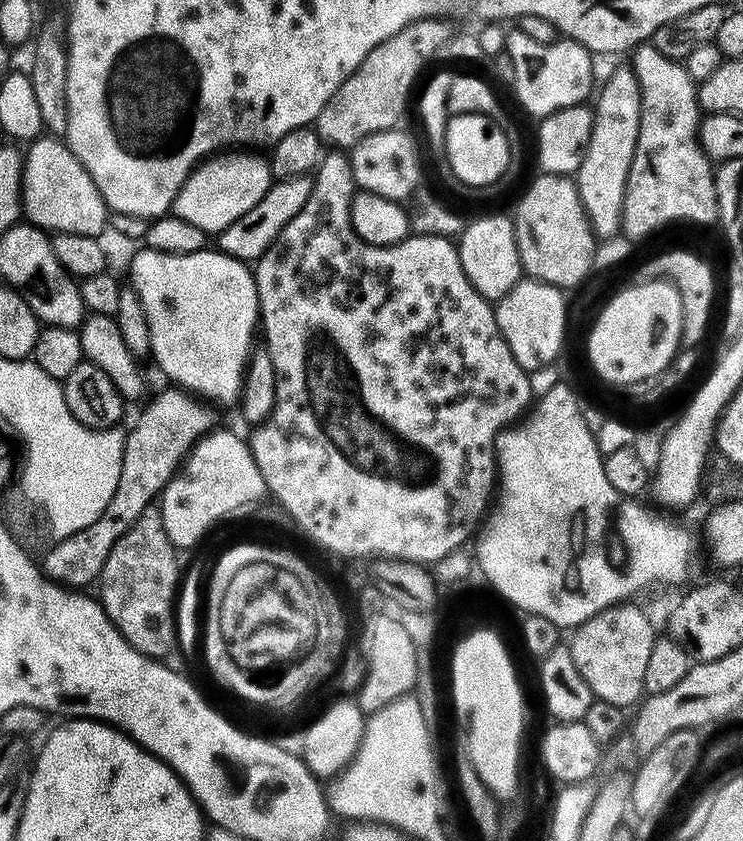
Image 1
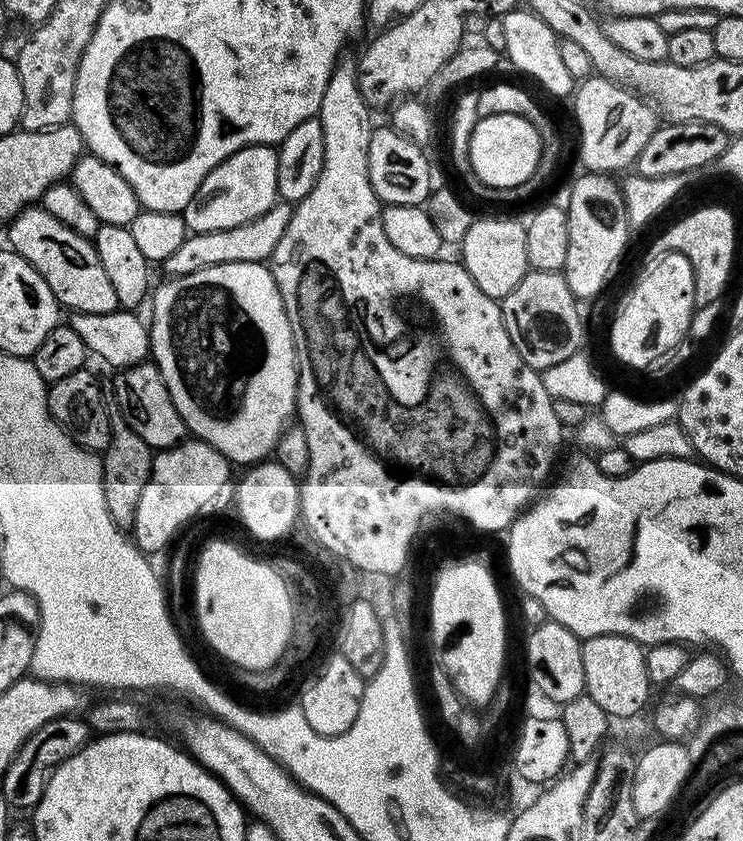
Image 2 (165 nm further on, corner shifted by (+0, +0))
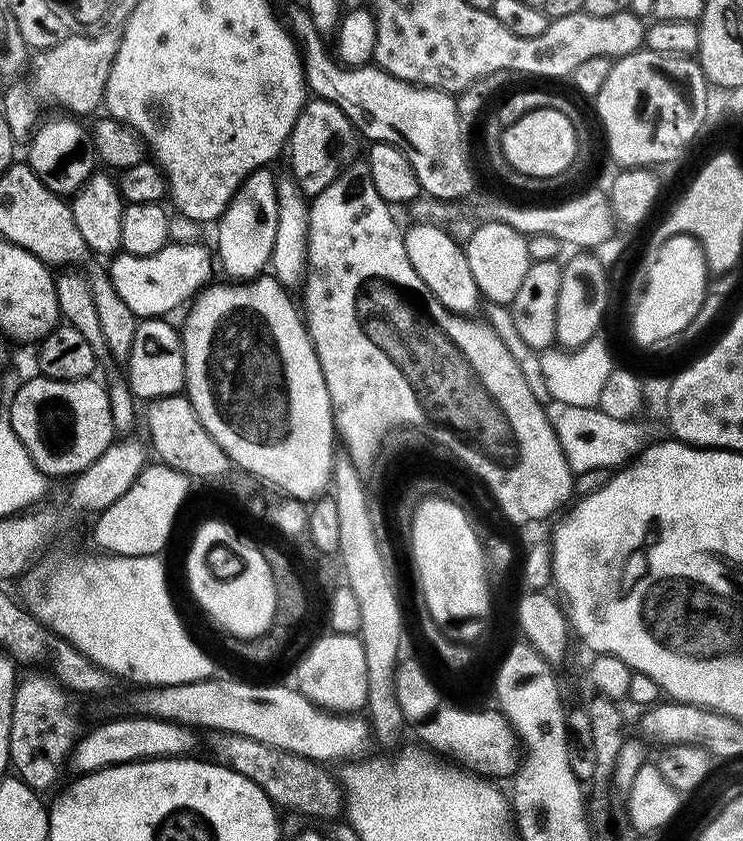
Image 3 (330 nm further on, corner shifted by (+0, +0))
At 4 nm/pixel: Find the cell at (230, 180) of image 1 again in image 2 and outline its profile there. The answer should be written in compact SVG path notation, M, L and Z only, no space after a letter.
M255 144L230 154L230 158L214 166L184 207L182 215L189 233L230 230L269 212L278 200L278 162L273 145Z

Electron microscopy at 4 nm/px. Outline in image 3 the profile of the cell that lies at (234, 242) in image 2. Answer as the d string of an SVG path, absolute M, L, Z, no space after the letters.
M170 242L158 254L149 256L116 255L120 256L112 260L112 286L138 318L167 317L167 312L183 309L205 287L204 248L200 242Z

